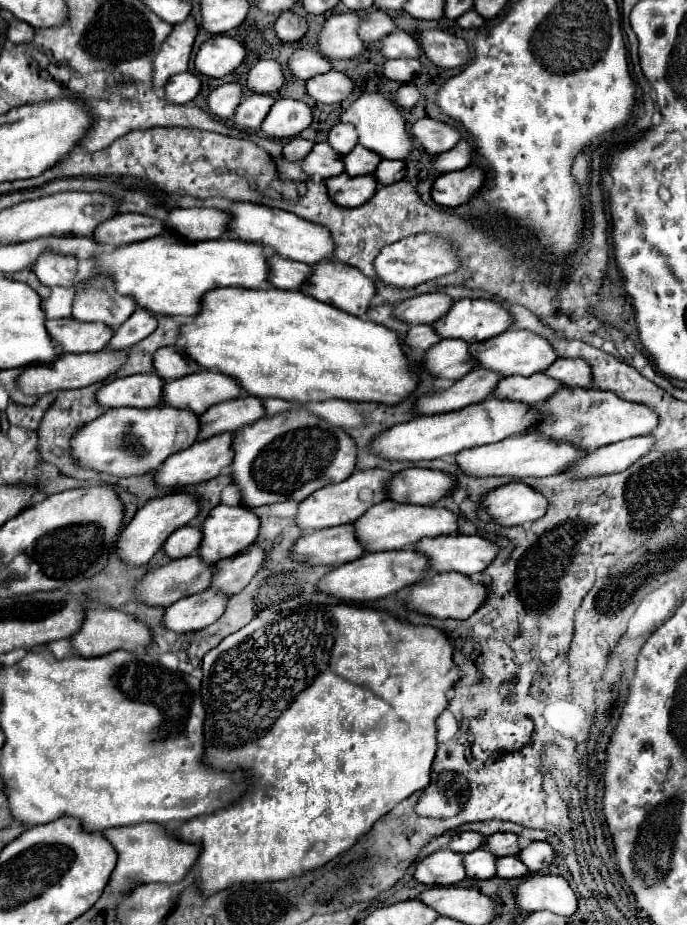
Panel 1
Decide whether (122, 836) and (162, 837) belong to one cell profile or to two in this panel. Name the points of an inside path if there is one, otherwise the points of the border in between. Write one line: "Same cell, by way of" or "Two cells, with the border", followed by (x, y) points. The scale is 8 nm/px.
Same cell, by way of (142, 833)

